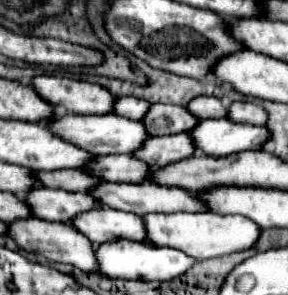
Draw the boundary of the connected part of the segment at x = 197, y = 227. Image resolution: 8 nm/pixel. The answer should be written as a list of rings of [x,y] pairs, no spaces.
[[[176,212],[176,214],[148,214],[146,216],[148,240],[154,246],[168,246],[194,256],[196,260],[208,260],[216,256],[226,256],[242,250],[250,250],[260,238],[260,226],[250,222],[244,216],[228,216],[214,212]]]

